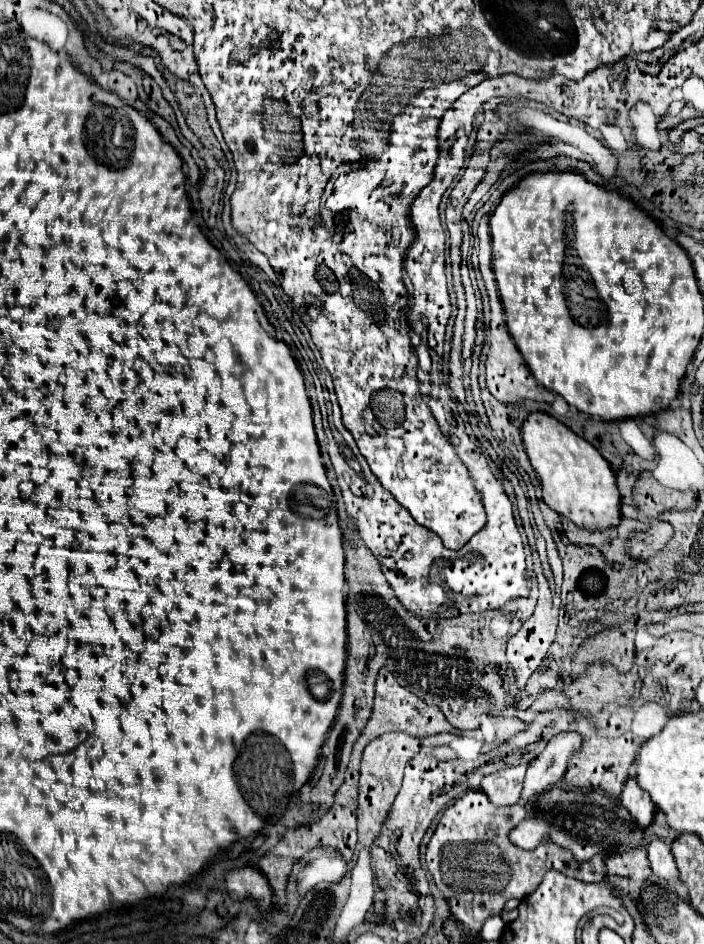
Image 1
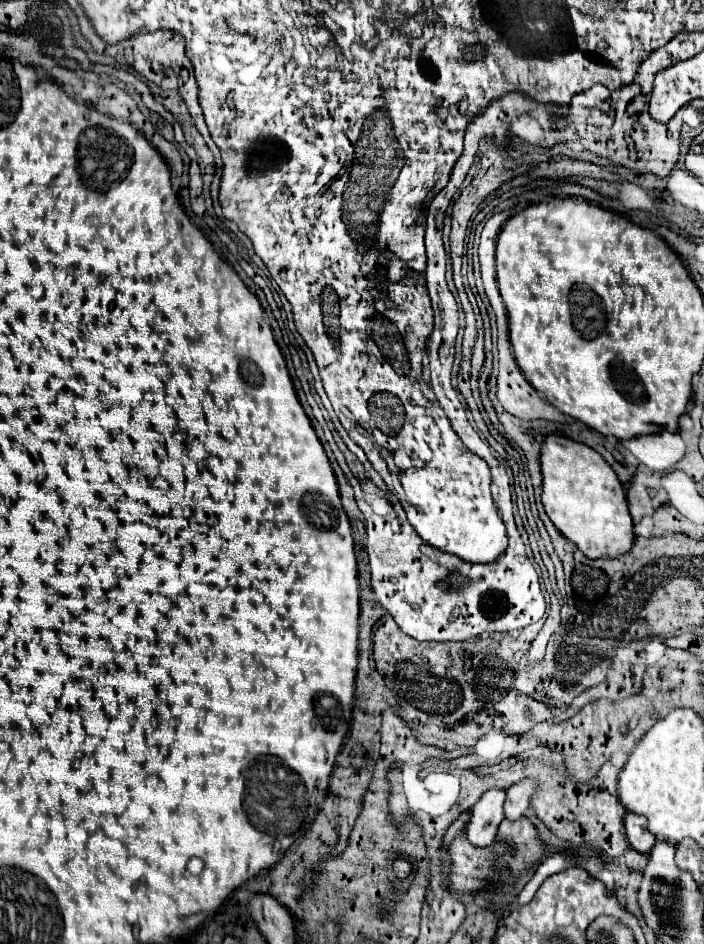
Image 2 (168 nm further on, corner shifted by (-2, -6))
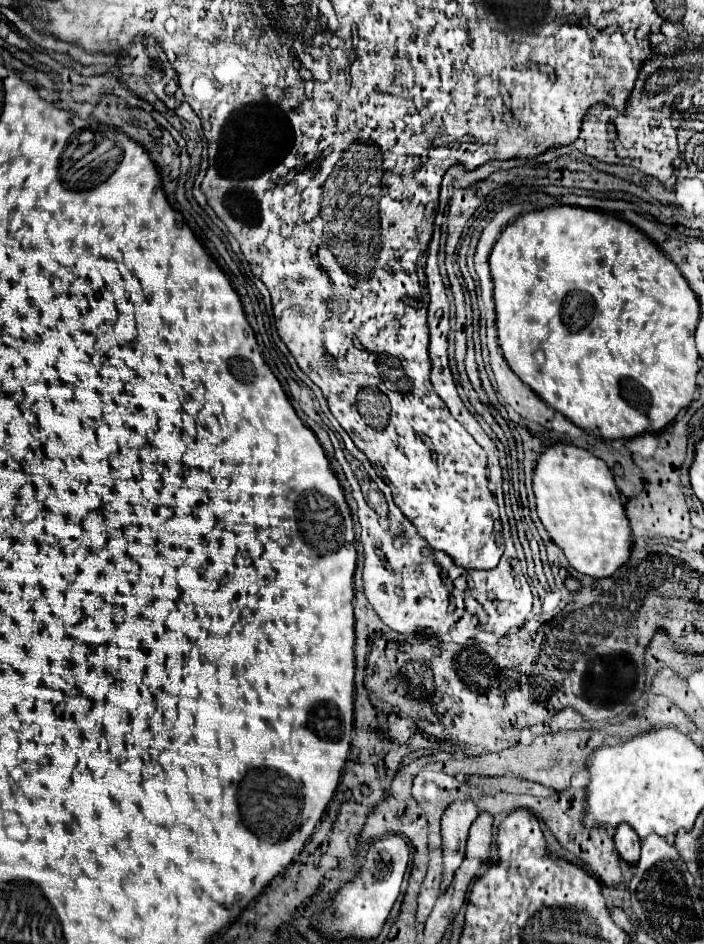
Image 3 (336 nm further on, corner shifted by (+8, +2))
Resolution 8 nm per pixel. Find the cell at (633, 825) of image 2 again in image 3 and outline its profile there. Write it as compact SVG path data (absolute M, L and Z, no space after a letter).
M622 825L616 829L614 835L614 843L616 843L616 851L620 855L622 861L626 861L628 865L636 865L640 859L640 839L638 835L634 835L634 831L630 831L630 827Z

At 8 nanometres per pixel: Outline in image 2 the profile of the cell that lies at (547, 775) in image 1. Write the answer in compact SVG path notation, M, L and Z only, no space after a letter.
M526 777L526 779L518 781L516 785L512 785L508 789L508 801L504 803L506 819L510 819L510 821L520 819L524 815L524 811L530 807L530 801L536 795L536 791L538 791L536 779Z

